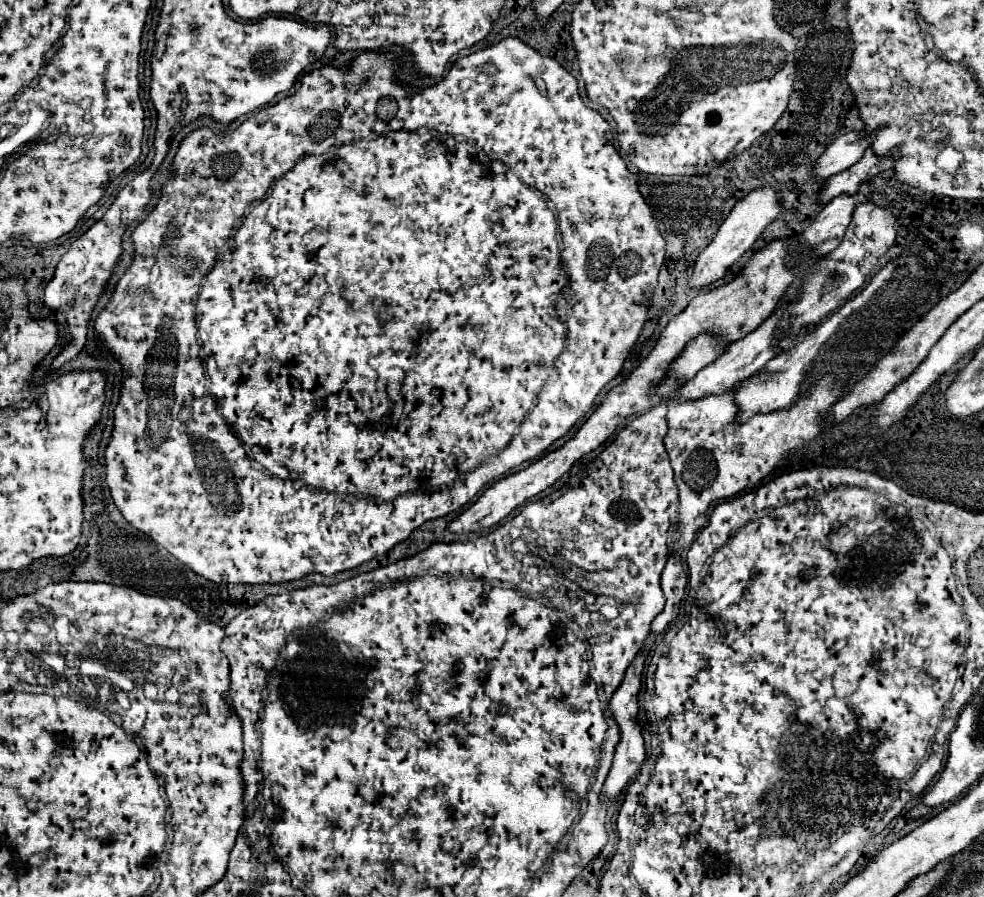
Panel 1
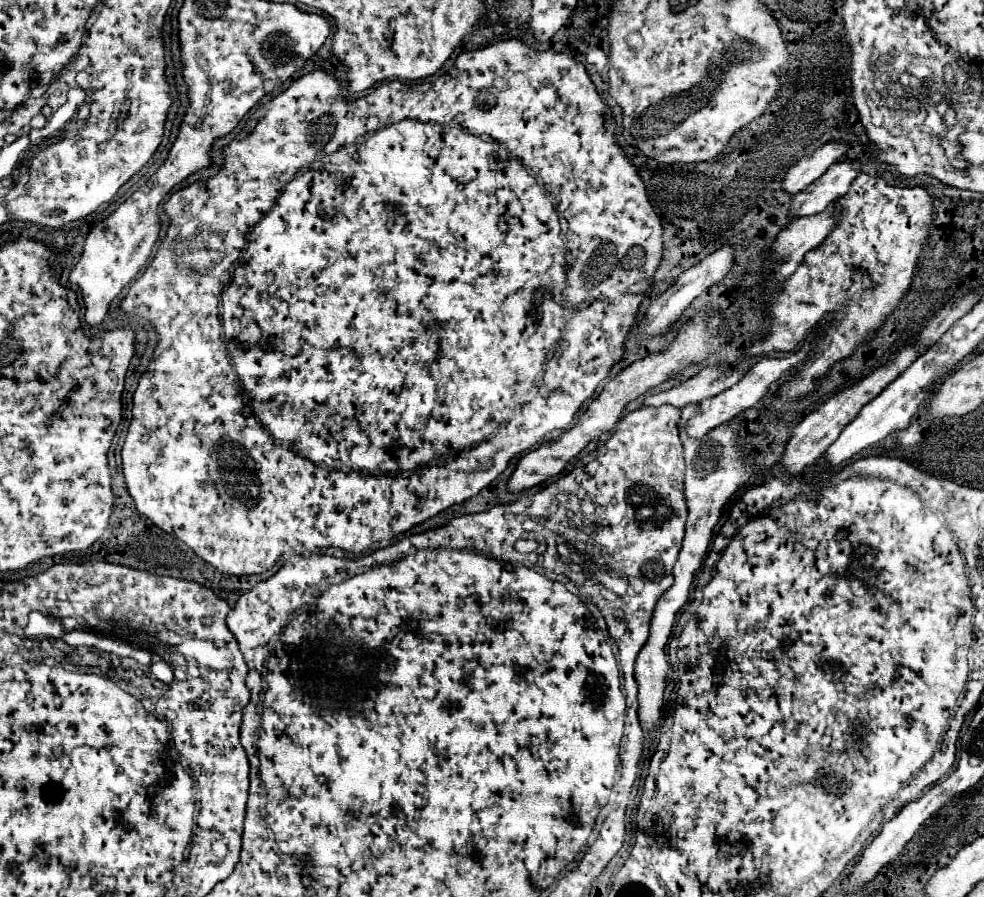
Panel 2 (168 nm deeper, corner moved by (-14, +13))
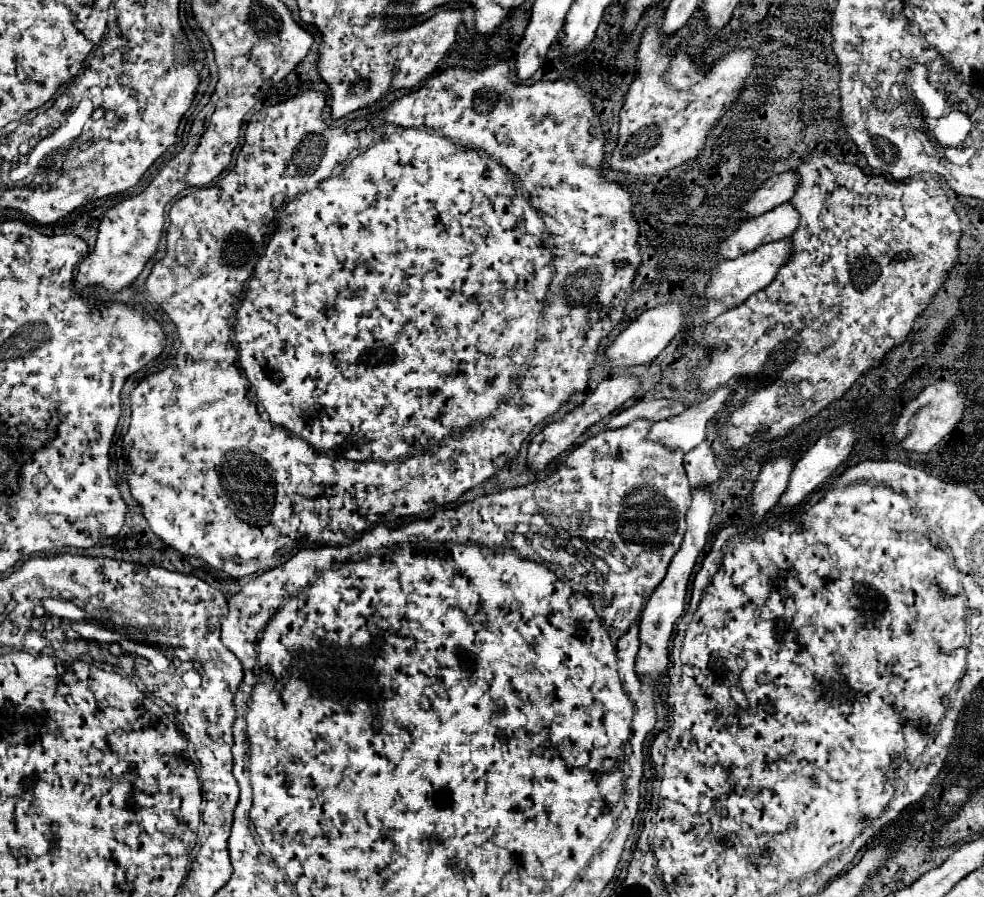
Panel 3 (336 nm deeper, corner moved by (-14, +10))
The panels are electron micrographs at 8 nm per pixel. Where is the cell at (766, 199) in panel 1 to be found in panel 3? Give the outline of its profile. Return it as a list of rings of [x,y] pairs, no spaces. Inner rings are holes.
[[[667,303],[659,305],[655,309],[649,309],[641,313],[627,329],[623,329],[615,341],[605,349],[605,357],[611,367],[633,367],[633,365],[643,365],[653,361],[667,345],[669,341],[681,331],[683,323],[683,305],[679,303]]]

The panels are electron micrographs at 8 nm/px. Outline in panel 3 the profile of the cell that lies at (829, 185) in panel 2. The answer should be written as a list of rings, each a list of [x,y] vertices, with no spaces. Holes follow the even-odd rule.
[[[783,203],[759,217],[743,221],[731,237],[721,241],[719,259],[735,259],[743,253],[755,251],[759,245],[787,239],[799,225],[799,213],[791,205]]]

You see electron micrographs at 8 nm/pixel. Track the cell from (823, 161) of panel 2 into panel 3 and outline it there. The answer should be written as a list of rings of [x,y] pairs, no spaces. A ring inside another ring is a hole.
[[[785,171],[781,175],[775,175],[771,179],[767,179],[755,191],[755,195],[743,205],[743,213],[747,213],[747,217],[763,215],[763,213],[775,209],[777,205],[789,201],[789,197],[795,195],[795,189],[797,189],[797,175],[795,173]]]

